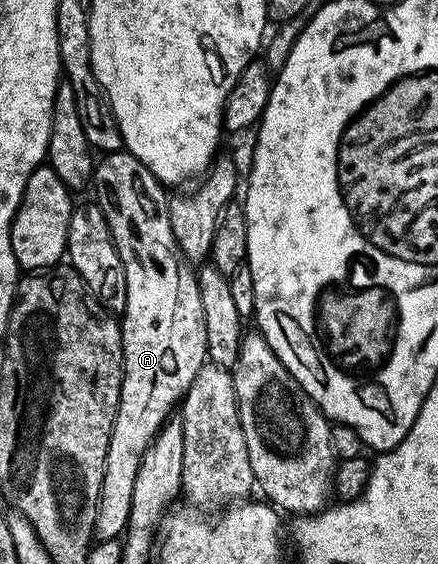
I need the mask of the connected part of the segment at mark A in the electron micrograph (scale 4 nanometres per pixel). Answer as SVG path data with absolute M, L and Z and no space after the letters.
M125 149L106 152L97 159L94 167L94 176L92 179L92 191L96 197L96 205L101 208L104 220L110 229L110 235L114 241L116 252L122 261L122 267L126 273L126 308L121 311L120 325L122 328L122 391L120 392L120 400L118 401L118 411L114 417L114 431L110 437L108 444L108 456L106 457L106 471L104 472L104 484L100 488L100 500L96 508L96 524L94 525L95 539L100 543L110 542L113 538L121 539L126 533L126 525L130 519L132 512L132 492L136 488L136 472L140 468L140 460L144 456L144 452L148 448L151 440L160 432L160 428L166 423L166 419L175 413L176 407L186 396L186 389L192 384L192 380L196 380L196 372L200 372L200 368L207 365L206 356L206 329L204 328L204 308L200 304L200 296L198 295L197 285L190 284L187 288L182 283L182 266L183 259L178 253L178 245L172 236L172 224L170 223L170 204L168 201L167 187L159 182L156 176L152 176L152 172L148 172L148 168L144 168L144 164L140 164L140 160L136 160L136 156L126 153Z

